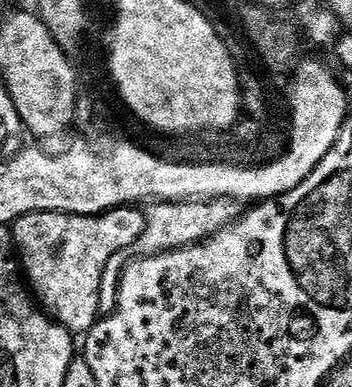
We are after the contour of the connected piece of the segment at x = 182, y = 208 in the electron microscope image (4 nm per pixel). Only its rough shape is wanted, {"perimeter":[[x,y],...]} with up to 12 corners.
{"perimeter":[[238,201],[150,203],[139,241],[147,256],[198,244],[233,223]]}

